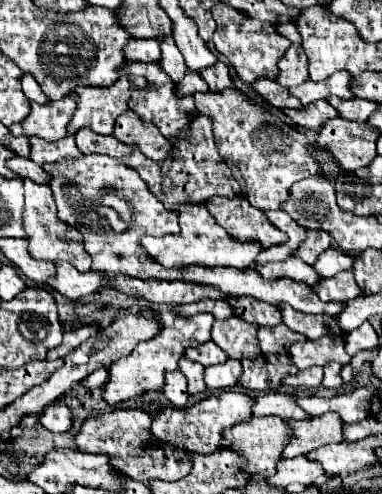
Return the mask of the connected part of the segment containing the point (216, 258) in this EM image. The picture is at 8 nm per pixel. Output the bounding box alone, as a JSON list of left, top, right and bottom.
[141,203,261,269]

